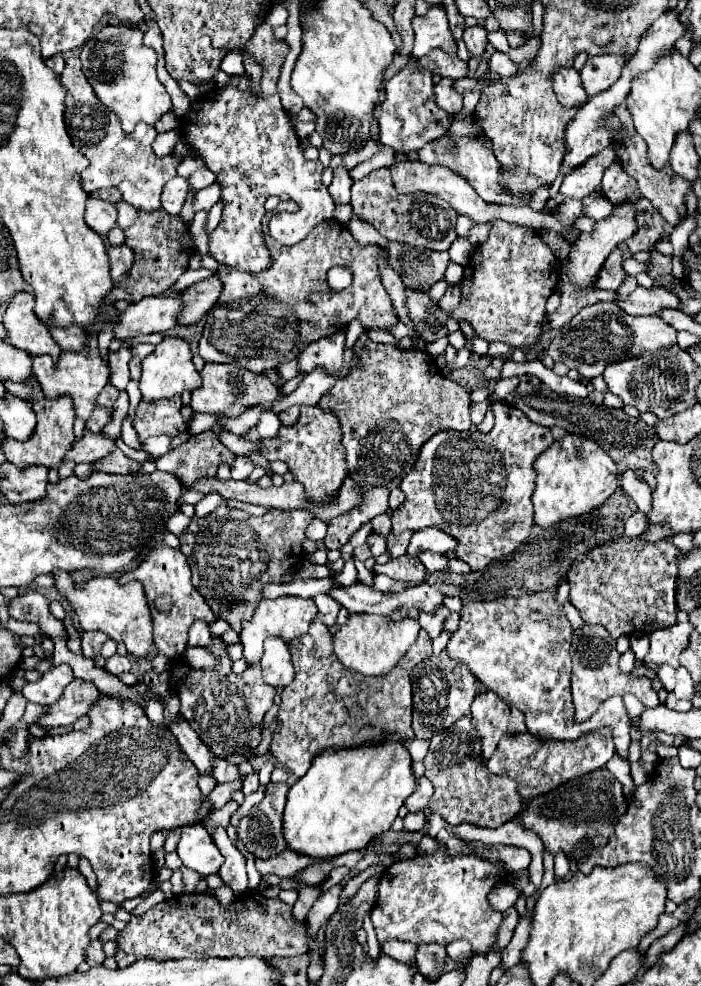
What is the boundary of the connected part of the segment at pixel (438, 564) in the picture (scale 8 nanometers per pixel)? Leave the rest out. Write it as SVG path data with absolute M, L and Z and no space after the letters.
M420 552L418 560L426 566L428 572L446 572L448 570L448 558L442 554L432 554L432 552Z

